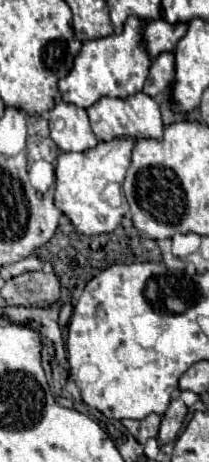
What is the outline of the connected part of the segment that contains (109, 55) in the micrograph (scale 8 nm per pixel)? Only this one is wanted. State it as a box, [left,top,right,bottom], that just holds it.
[58,17,150,109]

